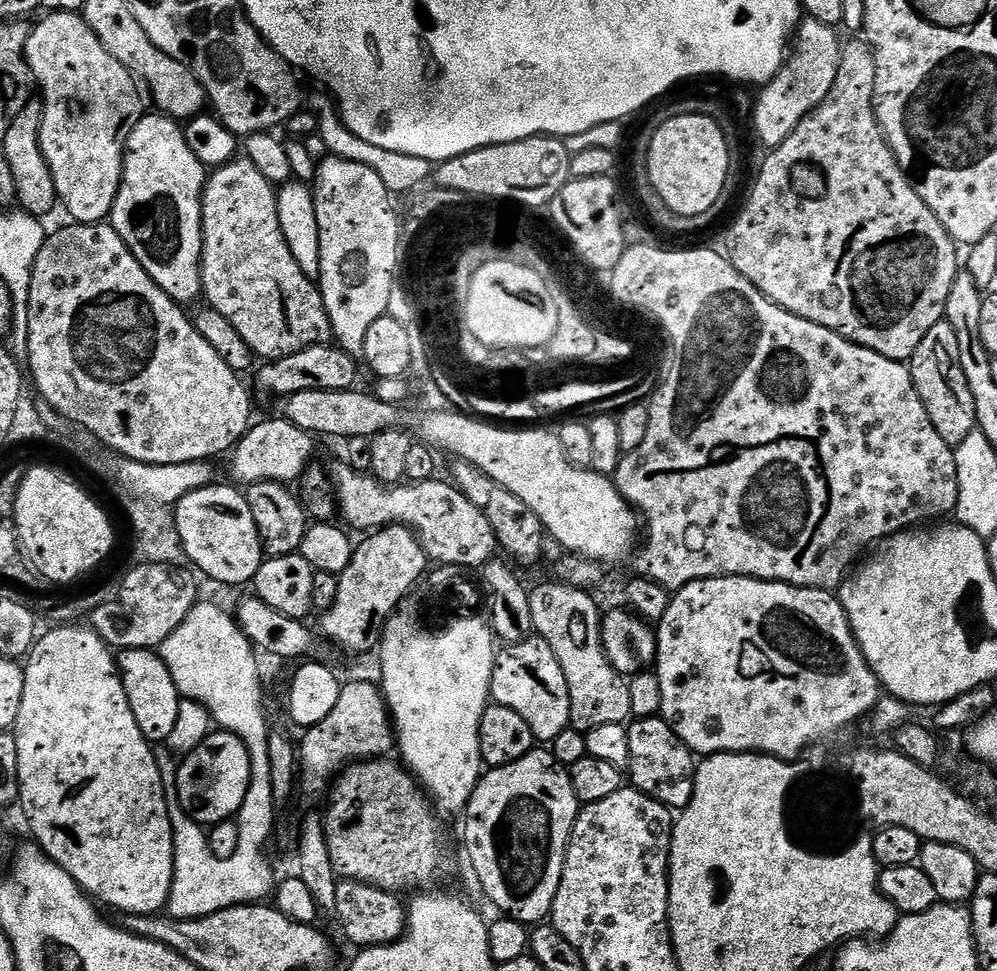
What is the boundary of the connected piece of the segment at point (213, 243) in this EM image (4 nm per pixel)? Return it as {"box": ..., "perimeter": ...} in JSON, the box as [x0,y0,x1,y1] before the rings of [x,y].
{"box":[200,158,333,362],"perimeter":[[[237,158],[229,160],[227,164],[221,164],[219,168],[215,169],[207,177],[204,186],[204,196],[200,200],[200,222],[202,226],[200,286],[203,299],[207,301],[211,308],[218,310],[218,314],[222,314],[222,318],[230,318],[230,322],[234,322],[234,330],[238,330],[238,334],[242,334],[242,342],[246,342],[246,346],[250,346],[250,350],[257,357],[265,356],[263,359],[268,362],[280,360],[283,356],[294,354],[298,350],[308,348],[311,344],[328,344],[333,339],[330,318],[326,314],[326,306],[322,302],[322,294],[319,287],[309,276],[302,274],[301,268],[298,267],[298,262],[294,262],[294,254],[290,254],[290,246],[286,246],[286,238],[282,234],[280,223],[278,222],[276,193],[277,189],[266,178],[262,178],[258,168],[254,166],[254,162],[250,162],[246,158]]]}

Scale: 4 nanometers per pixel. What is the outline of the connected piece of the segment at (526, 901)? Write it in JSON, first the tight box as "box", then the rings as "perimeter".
{"box":[462,750,581,926],"perimeter":[[[533,750],[526,753],[522,758],[518,758],[518,762],[510,762],[501,768],[488,768],[481,775],[479,782],[476,783],[474,794],[468,800],[468,805],[464,807],[462,813],[462,819],[464,819],[464,848],[468,851],[468,860],[472,863],[472,872],[476,875],[476,880],[480,883],[481,890],[488,895],[488,900],[497,908],[497,913],[509,916],[511,920],[517,920],[529,926],[539,925],[551,917],[554,898],[558,894],[558,882],[562,882],[564,855],[568,849],[568,839],[572,833],[574,822],[577,816],[580,815],[581,807],[580,799],[574,794],[569,769],[559,763],[551,751],[548,750],[544,750],[544,752]]]}

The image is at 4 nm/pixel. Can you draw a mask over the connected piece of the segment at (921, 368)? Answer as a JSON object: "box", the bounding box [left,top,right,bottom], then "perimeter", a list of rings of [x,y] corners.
{"box":[910,320,978,446],"perimeter":[[[948,320],[938,321],[930,329],[930,334],[918,342],[918,350],[911,358],[910,367],[918,398],[922,398],[922,406],[926,406],[926,414],[930,414],[934,430],[942,434],[942,442],[953,446],[964,442],[966,436],[978,426],[974,394],[970,394],[970,382],[966,382],[966,374],[962,374],[962,366],[958,362],[958,337],[954,335],[954,326],[950,326]]]}

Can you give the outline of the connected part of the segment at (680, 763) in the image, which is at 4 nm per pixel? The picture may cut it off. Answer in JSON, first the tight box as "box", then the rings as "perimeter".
{"box":[626,716,698,808],"perimeter":[[[660,716],[633,719],[627,725],[627,730],[630,762],[626,772],[630,777],[631,787],[645,792],[650,798],[665,804],[667,808],[685,808],[692,801],[696,785],[698,764],[694,759],[694,753],[676,737],[675,728],[671,728]]]}

